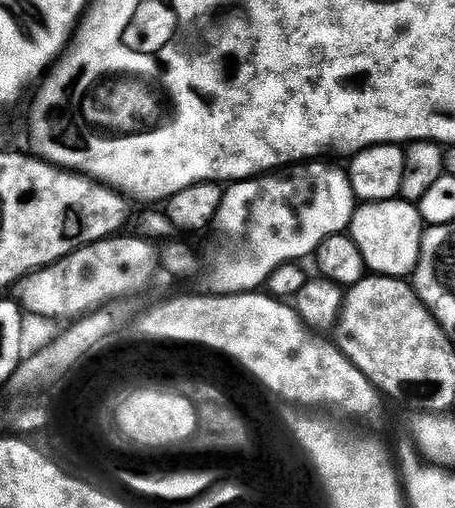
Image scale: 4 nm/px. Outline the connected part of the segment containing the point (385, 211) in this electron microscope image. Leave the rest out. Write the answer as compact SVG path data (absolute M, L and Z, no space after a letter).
M394 200L358 205L353 211L347 233L355 240L355 244L359 244L359 248L363 248L363 256L367 256L365 264L371 264L374 275L387 272L387 278L408 279L416 271L421 255L423 223L420 209L414 203Z

